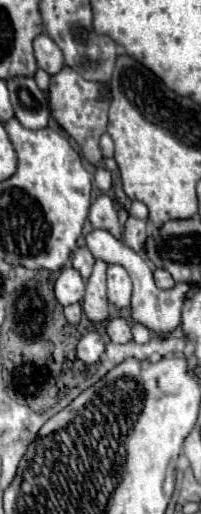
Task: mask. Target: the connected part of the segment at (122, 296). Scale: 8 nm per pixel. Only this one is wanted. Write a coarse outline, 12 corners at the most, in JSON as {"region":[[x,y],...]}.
{"region":[[119,264],[107,266],[107,298],[131,306],[131,278]]}

